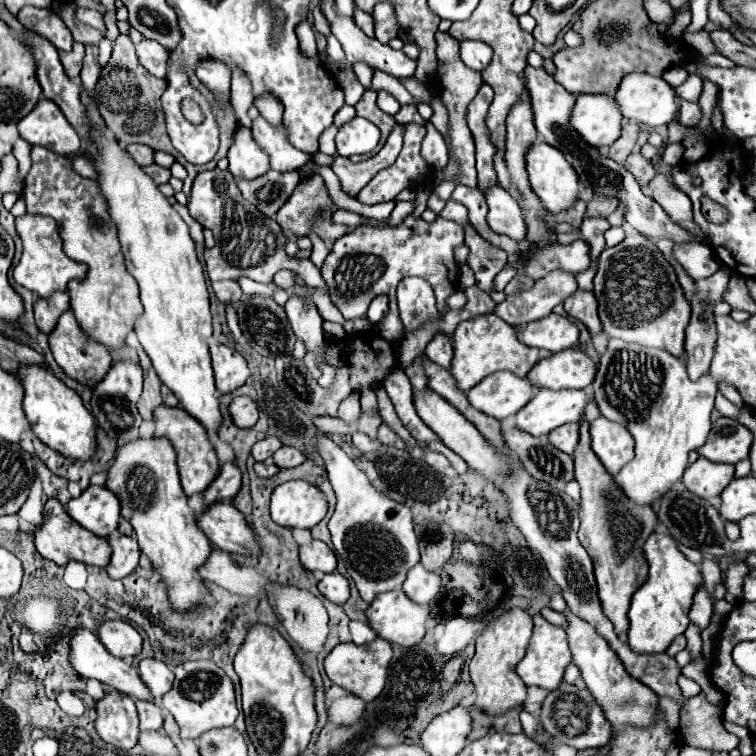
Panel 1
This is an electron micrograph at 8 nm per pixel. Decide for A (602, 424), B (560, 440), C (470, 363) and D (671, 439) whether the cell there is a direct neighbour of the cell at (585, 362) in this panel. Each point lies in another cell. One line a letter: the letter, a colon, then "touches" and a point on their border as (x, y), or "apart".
A: apart
B: apart
C: touches (538, 361)
D: touches (595, 375)

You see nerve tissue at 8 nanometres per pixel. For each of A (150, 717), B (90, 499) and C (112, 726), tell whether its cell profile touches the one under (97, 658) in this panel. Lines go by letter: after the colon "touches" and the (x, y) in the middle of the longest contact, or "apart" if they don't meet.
A: touches (144, 699)
B: apart
C: touches (120, 691)

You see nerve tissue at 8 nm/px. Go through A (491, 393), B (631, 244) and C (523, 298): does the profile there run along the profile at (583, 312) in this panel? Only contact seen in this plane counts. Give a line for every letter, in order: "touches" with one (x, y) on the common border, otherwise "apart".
A: apart
B: touches (597, 311)
C: touches (570, 294)

